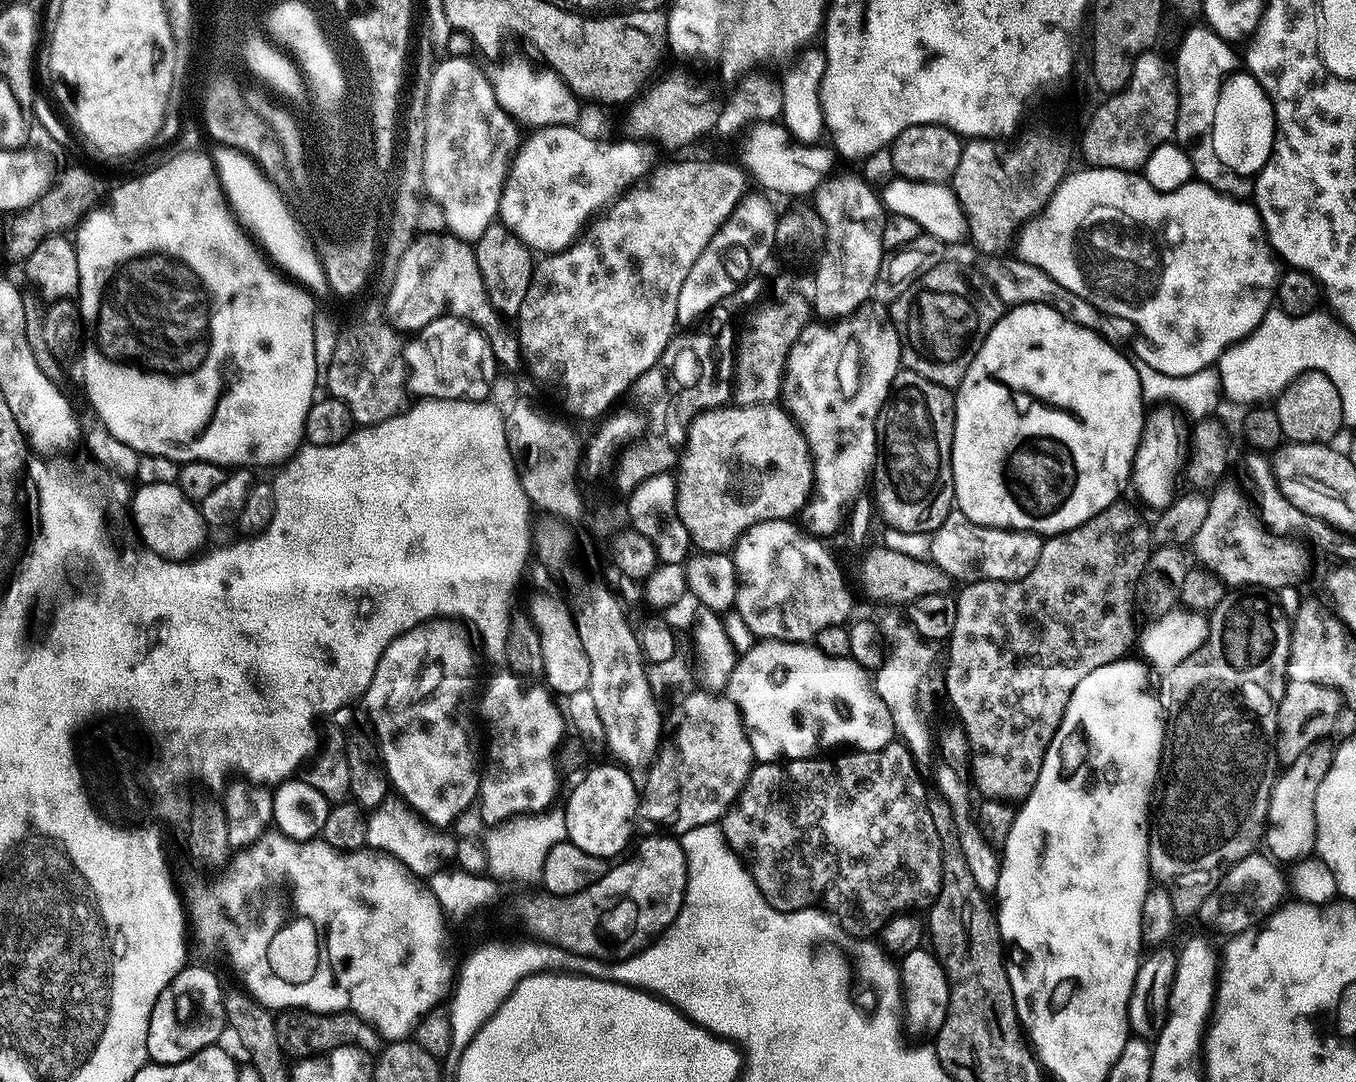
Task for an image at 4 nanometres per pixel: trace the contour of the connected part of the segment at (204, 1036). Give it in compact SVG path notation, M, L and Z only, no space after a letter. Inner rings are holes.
M183 968L170 986L158 994L158 1002L154 1002L146 1034L149 1061L153 1064L177 1064L198 1054L198 1050L213 1047L219 1041L216 1039L226 1032L225 995L225 989L220 989L219 978L210 969Z

